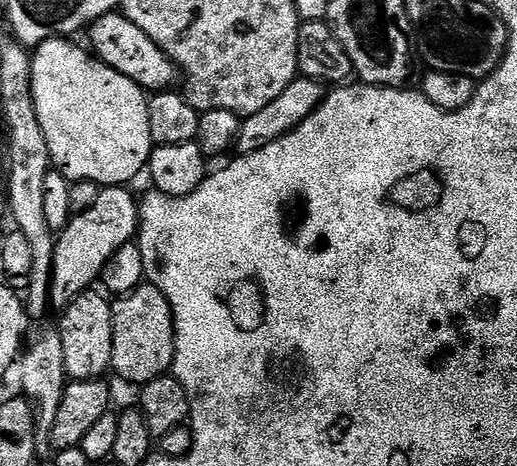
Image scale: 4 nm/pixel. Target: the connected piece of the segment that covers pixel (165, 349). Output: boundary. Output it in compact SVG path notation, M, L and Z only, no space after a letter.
M152 285L136 287L130 295L113 303L113 365L121 379L144 385L161 375L170 374L175 357L175 329L171 305L163 293Z

